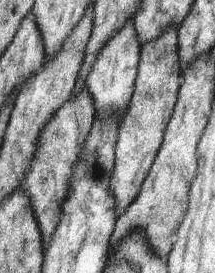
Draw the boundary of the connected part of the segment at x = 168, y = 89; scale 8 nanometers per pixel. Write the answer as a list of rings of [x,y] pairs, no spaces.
[[[168,25],[168,29],[160,33],[160,37],[139,47],[137,74],[128,107],[118,127],[114,143],[114,165],[112,165],[112,175],[108,179],[108,189],[114,197],[116,217],[124,212],[132,203],[132,199],[138,195],[140,185],[160,147],[164,130],[176,103],[181,77],[176,53],[176,29],[176,25]]]

